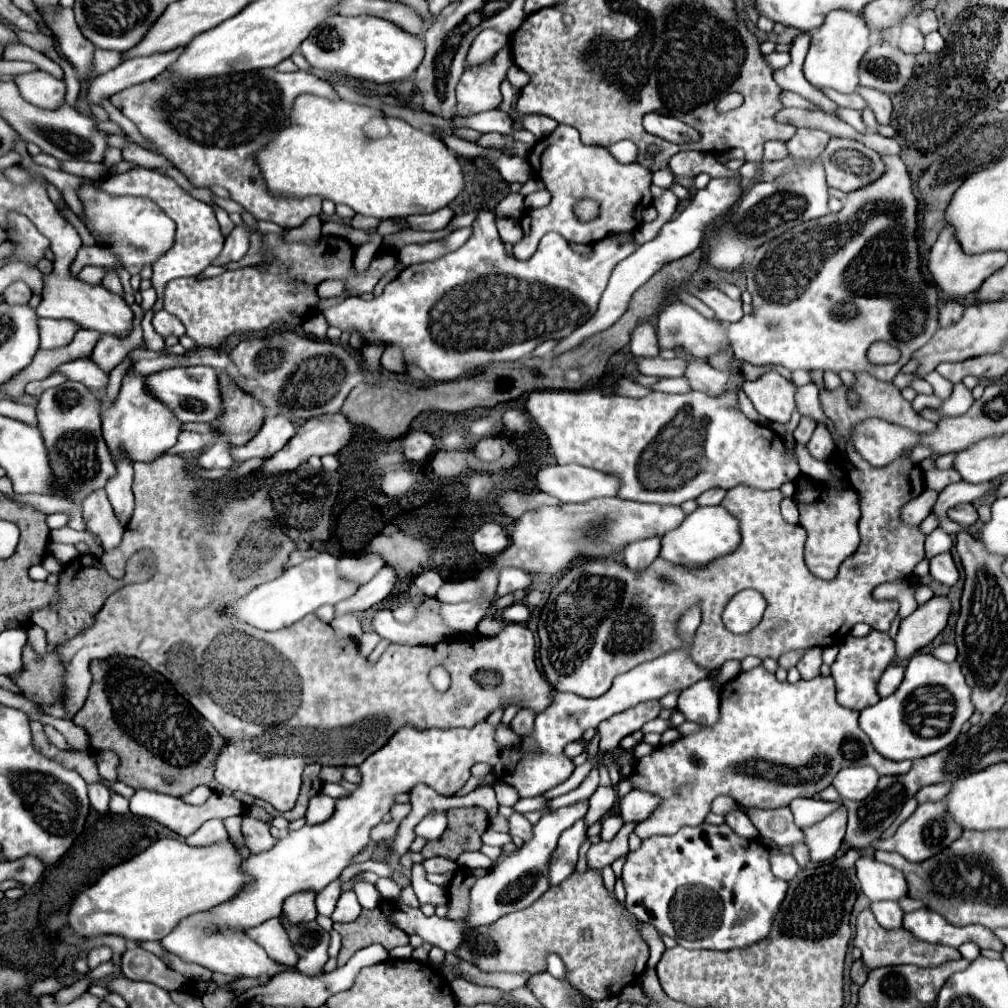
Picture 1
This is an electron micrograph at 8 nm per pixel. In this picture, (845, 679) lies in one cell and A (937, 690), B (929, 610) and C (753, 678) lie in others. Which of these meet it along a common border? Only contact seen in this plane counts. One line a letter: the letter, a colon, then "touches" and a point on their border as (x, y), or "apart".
A: touches (871, 705)
B: touches (894, 648)
C: touches (836, 698)

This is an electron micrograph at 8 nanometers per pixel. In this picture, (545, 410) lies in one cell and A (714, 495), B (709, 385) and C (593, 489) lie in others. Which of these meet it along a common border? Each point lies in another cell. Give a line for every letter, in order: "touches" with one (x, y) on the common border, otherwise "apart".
A: touches (709, 489)
B: touches (718, 371)
C: touches (594, 469)

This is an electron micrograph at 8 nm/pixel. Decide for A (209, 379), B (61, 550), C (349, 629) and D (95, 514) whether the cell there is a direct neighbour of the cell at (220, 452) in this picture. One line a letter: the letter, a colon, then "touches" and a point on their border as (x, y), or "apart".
A: apart
B: apart
C: apart
D: apart

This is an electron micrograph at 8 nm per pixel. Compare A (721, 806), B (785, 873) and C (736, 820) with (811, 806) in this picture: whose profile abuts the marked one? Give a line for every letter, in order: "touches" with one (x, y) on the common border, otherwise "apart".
A: apart
B: apart
C: apart

